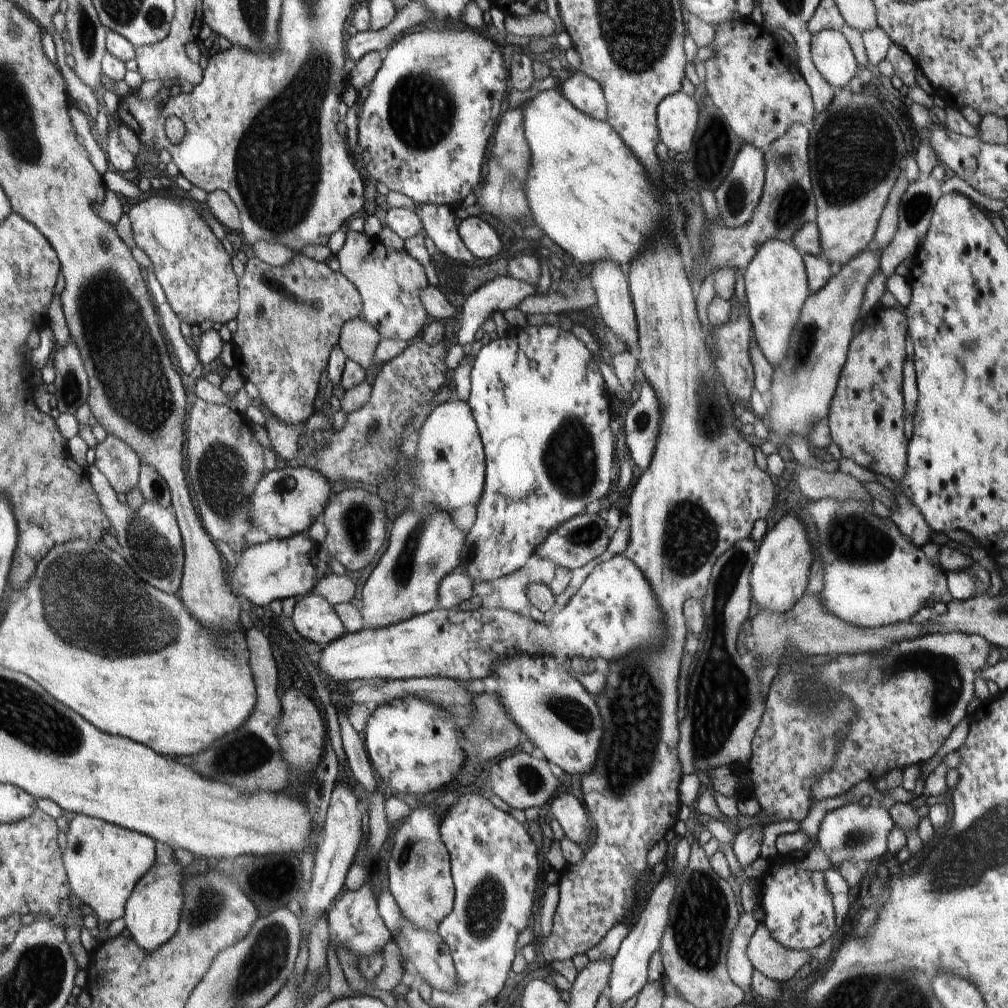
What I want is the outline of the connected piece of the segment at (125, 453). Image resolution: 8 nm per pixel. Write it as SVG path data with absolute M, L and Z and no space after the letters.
M108 435L96 450L96 468L115 492L127 495L139 483L141 462L138 455L117 436Z

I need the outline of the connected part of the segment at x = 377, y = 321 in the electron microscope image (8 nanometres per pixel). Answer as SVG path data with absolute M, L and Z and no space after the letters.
M348 231L335 256L339 262L339 271L358 289L362 299L361 317L371 324L385 339L398 339L412 342L420 337L428 313L420 300L422 290L429 286L424 267L408 251L395 251L386 248L378 238L369 237L366 233Z

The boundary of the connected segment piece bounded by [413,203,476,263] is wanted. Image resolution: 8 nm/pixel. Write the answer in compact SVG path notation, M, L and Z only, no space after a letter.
M415 203L413 210L422 221L425 228L425 233L432 239L436 248L445 257L448 256L451 260L459 262L474 262L475 256L464 246L460 238L457 225L458 218L455 215L455 209L448 205L435 205L435 204L418 204Z

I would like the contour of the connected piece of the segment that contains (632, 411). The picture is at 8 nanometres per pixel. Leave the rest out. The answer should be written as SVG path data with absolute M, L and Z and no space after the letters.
M640 378L642 388L640 398L621 418L624 424L625 446L630 458L646 470L649 467L659 433L661 412L657 397L651 386Z

